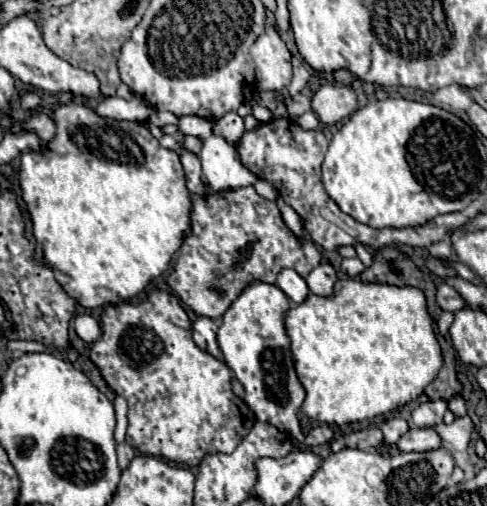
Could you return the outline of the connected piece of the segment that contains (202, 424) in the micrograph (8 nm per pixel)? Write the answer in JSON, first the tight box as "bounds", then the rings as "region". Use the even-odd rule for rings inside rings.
{"bounds":[90,289,256,467],"region":[[[152,289],[152,291],[148,293],[148,297],[142,299],[142,301],[138,301],[138,303],[128,303],[128,301],[124,301],[124,303],[118,303],[118,305],[106,305],[106,307],[104,307],[104,311],[102,311],[102,315],[100,315],[102,335],[100,335],[100,339],[94,341],[92,347],[90,347],[90,359],[100,367],[100,373],[102,373],[102,377],[106,379],[106,383],[108,383],[120,397],[124,397],[124,399],[128,401],[128,421],[130,421],[130,425],[128,425],[128,433],[126,433],[126,443],[132,445],[134,449],[138,449],[142,455],[164,457],[164,459],[168,459],[168,461],[172,461],[172,463],[178,463],[178,465],[196,467],[206,453],[232,453],[232,451],[236,449],[236,445],[248,435],[248,431],[252,429],[256,417],[254,417],[254,413],[250,411],[250,407],[248,407],[238,395],[232,393],[232,387],[230,387],[232,371],[226,367],[224,361],[218,361],[216,357],[212,357],[210,353],[202,351],[202,349],[194,343],[192,333],[190,333],[190,325],[192,325],[192,321],[190,321],[190,317],[186,315],[186,311],[182,309],[178,297],[174,297],[172,293],[162,291],[162,289]]]}

